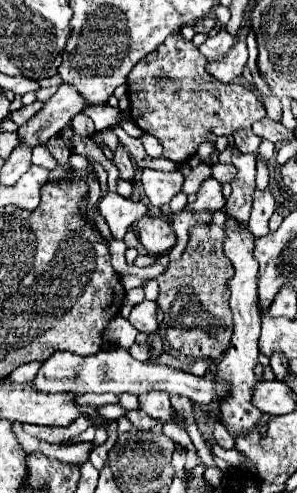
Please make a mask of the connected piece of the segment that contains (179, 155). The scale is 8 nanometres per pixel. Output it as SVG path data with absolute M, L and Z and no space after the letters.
M179 32L167 40L131 70L127 78L131 112L129 118L147 134L153 134L165 148L163 156L183 164L197 154L203 142L215 144L219 136L233 136L237 130L265 116L263 102L249 84L223 84L207 72L207 58L199 48Z

